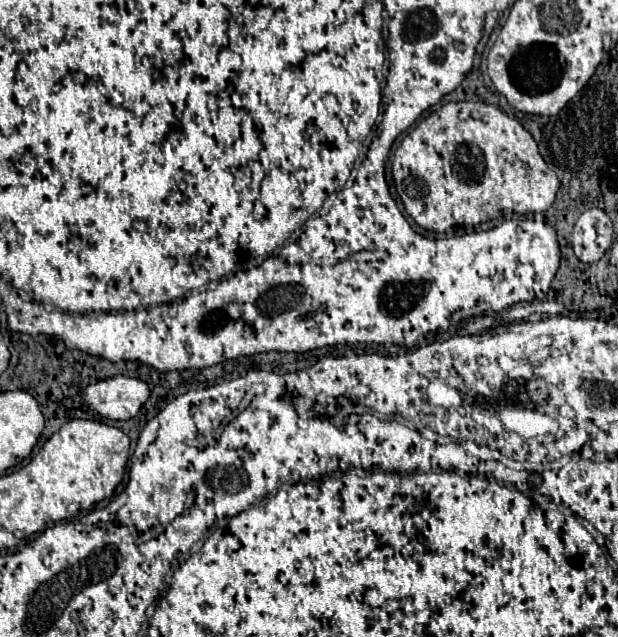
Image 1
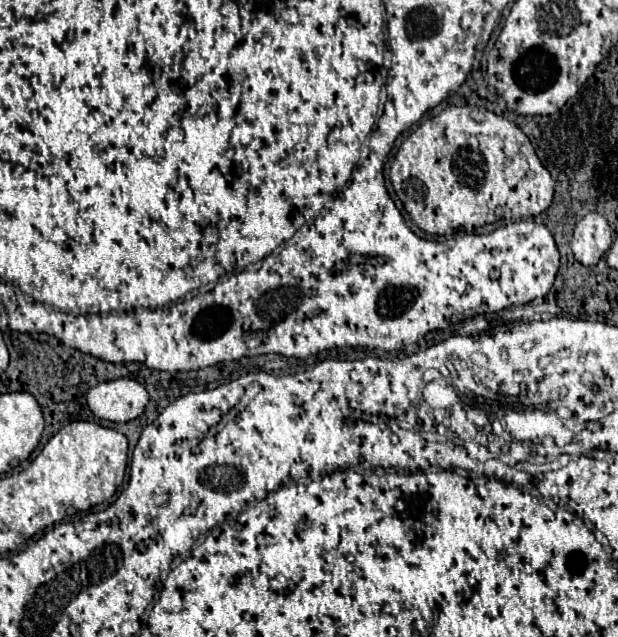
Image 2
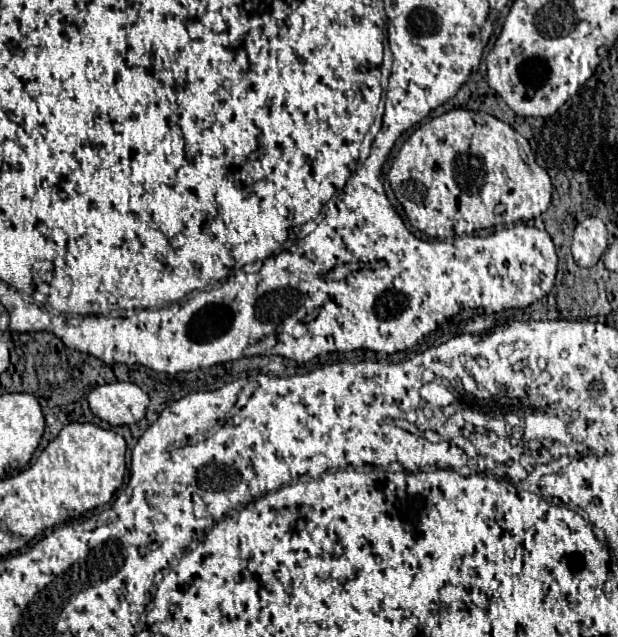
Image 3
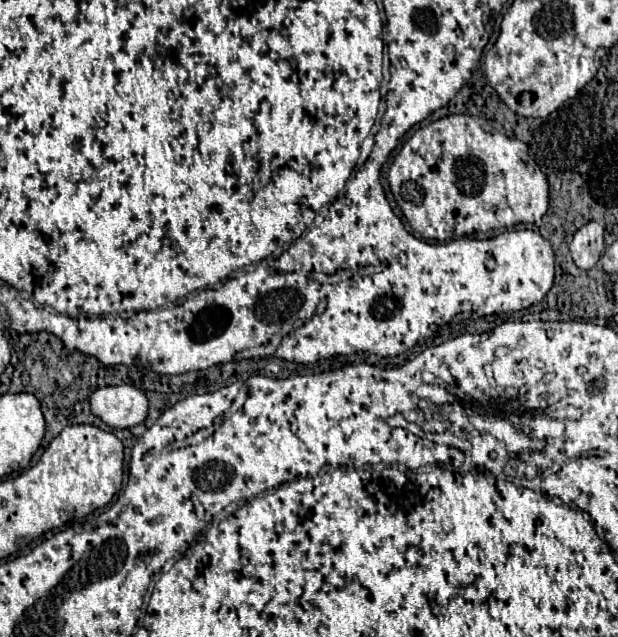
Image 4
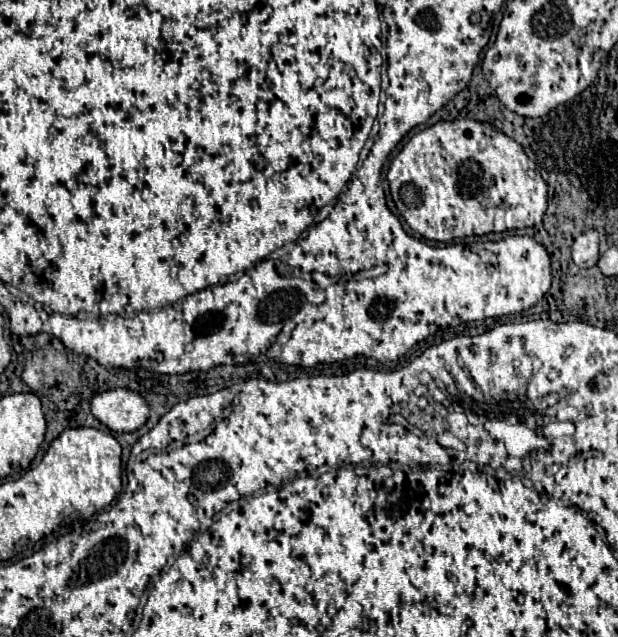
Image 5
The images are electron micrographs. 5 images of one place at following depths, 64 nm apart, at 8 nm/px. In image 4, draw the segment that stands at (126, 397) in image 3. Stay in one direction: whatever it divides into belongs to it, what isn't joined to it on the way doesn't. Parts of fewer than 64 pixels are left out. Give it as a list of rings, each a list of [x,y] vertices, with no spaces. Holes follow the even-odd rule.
[[[130,384],[104,386],[90,396],[90,408],[110,428],[132,428],[146,420],[148,398]]]

